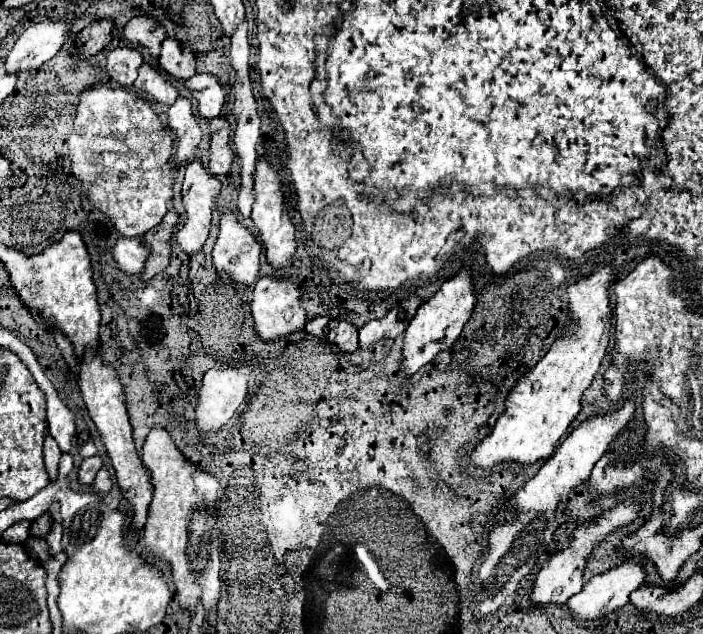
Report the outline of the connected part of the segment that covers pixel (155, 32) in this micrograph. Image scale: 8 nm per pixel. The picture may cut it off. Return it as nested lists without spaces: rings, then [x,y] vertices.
[[[134,17],[128,21],[128,25],[120,31],[122,39],[128,41],[130,45],[142,47],[146,53],[152,57],[158,57],[160,53],[160,43],[164,41],[164,29],[148,17]]]

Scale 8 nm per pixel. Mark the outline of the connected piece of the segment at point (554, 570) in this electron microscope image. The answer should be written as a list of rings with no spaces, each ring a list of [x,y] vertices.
[[[626,501],[626,503],[620,503],[618,507],[614,507],[612,511],[604,513],[604,515],[598,517],[596,521],[590,521],[590,523],[586,523],[586,525],[580,525],[580,527],[576,529],[576,533],[572,535],[570,545],[568,545],[564,551],[552,555],[550,561],[548,561],[548,565],[540,569],[540,573],[538,573],[538,577],[536,577],[536,583],[534,583],[534,587],[532,587],[532,593],[530,593],[530,603],[532,603],[532,605],[548,605],[548,603],[564,605],[572,595],[576,595],[578,591],[582,591],[582,587],[584,587],[582,569],[584,569],[584,565],[586,565],[586,557],[594,551],[594,547],[596,547],[610,531],[614,531],[614,529],[618,529],[618,527],[624,527],[624,525],[628,525],[632,519],[636,519],[636,517],[638,517],[638,511],[640,511],[638,503]]]

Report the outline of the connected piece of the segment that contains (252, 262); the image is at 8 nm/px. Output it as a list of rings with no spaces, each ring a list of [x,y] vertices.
[[[226,213],[220,219],[220,233],[212,251],[216,273],[236,285],[250,287],[258,277],[258,257],[258,241],[242,227],[234,213]]]

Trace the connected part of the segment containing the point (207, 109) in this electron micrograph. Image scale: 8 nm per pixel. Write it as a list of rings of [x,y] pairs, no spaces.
[[[194,75],[190,79],[184,81],[184,87],[194,93],[194,99],[198,101],[198,115],[204,119],[212,119],[218,117],[224,101],[226,101],[226,93],[220,87],[218,79],[212,75]]]

